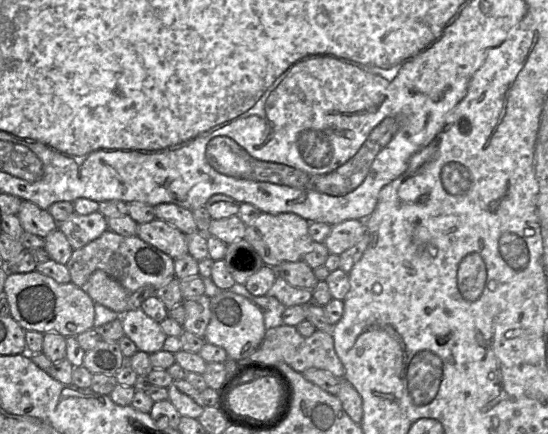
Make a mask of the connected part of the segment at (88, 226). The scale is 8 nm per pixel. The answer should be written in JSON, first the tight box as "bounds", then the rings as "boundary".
{"bounds":[58,211,107,250],"boundary":[[[99,211],[81,215],[74,213],[62,222],[58,229],[66,236],[73,250],[82,248],[100,237],[106,230],[107,218]]]}

